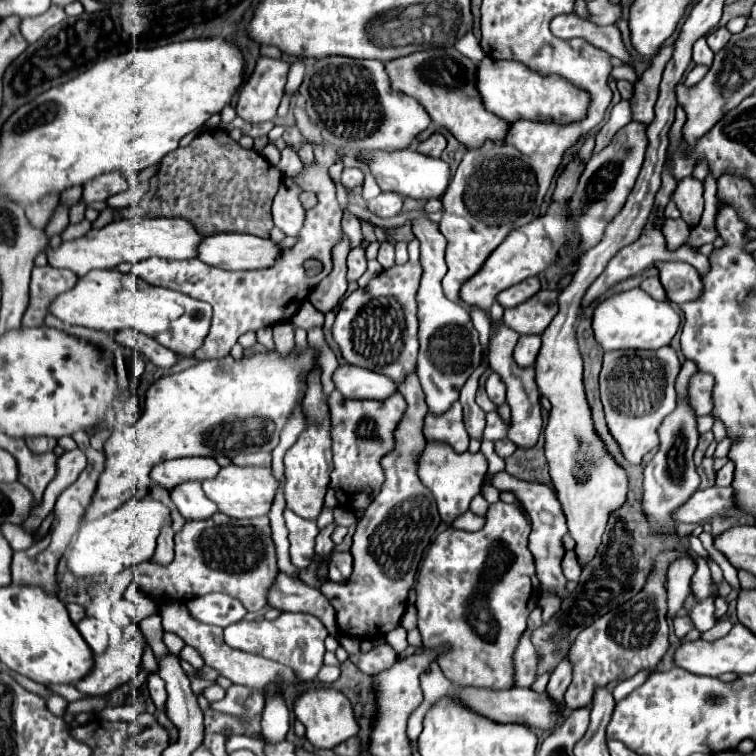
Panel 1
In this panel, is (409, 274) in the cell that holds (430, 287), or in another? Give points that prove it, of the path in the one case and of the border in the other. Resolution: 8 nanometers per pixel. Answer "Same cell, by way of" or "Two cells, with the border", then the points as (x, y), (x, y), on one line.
Two cells, with the border (416, 239), (420, 242), (420, 263), (422, 266), (420, 286), (416, 295), (416, 301), (418, 304), (418, 341), (420, 346), (416, 366)

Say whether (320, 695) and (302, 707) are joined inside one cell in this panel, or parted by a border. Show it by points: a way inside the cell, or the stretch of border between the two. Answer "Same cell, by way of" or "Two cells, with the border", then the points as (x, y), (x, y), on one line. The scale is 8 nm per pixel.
Same cell, by way of (310, 696)

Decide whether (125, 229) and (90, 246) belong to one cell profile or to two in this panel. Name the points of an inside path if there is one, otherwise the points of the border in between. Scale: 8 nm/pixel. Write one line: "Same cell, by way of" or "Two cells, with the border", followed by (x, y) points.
Same cell, by way of (106, 236)

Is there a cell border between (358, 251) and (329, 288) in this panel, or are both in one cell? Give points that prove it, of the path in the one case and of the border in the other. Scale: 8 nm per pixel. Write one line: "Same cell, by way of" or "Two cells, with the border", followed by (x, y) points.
Two cells, with the border (349, 282), (347, 280), (348, 268), (346, 265), (346, 261), (349, 252), (352, 250)

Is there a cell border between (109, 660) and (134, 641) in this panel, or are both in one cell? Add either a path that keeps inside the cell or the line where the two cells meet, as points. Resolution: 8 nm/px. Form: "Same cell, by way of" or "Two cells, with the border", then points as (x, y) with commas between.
Same cell, by way of (123, 656)

